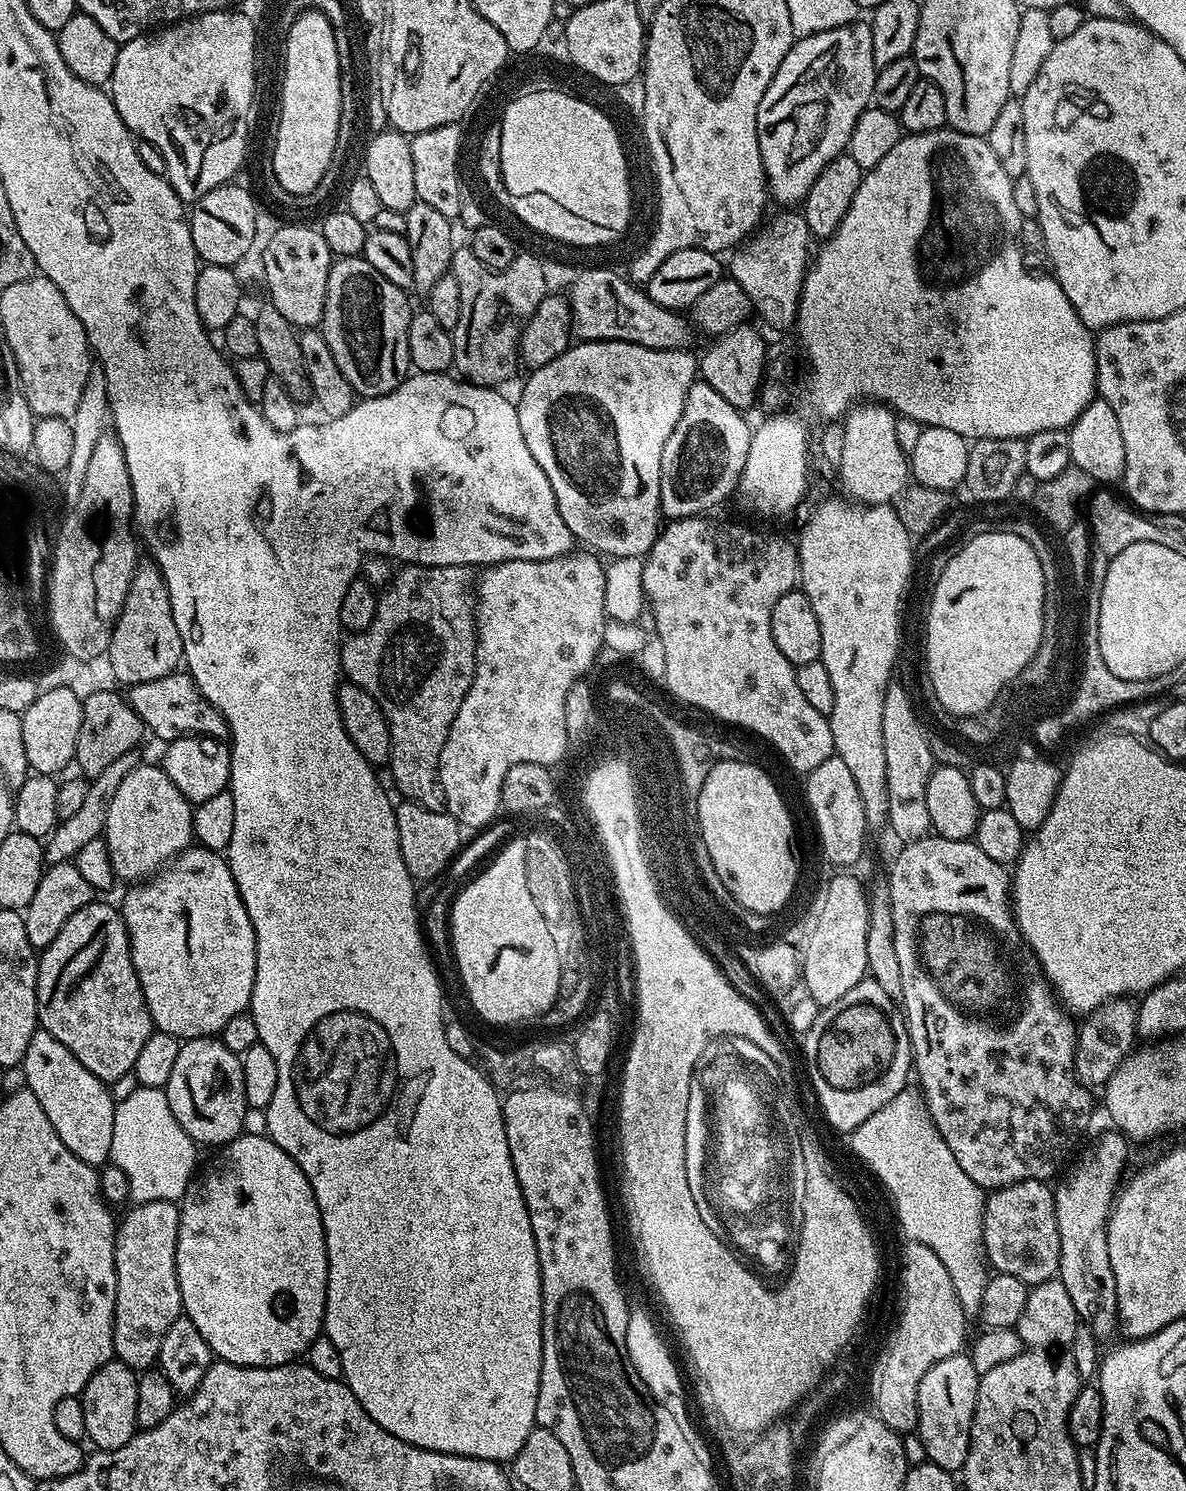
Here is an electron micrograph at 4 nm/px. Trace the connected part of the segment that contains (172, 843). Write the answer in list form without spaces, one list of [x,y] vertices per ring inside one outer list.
[[[147,762],[136,765],[118,786],[114,798],[110,798],[110,810],[106,810],[106,826],[103,839],[110,850],[110,862],[117,881],[143,882],[161,871],[173,858],[193,843],[193,805],[170,782],[163,767]]]

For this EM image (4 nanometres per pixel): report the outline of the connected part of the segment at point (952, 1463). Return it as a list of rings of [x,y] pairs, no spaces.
[[[955,1355],[930,1366],[930,1370],[922,1374],[922,1382],[918,1382],[916,1395],[918,1406],[916,1427],[925,1457],[949,1474],[959,1473],[963,1469],[965,1455],[968,1453],[976,1391],[980,1385],[980,1376],[960,1359],[959,1355]]]

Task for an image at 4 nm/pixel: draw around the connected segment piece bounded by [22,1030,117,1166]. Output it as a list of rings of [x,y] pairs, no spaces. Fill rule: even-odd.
[[[37,1030],[30,1038],[30,1046],[26,1046],[26,1054],[22,1065],[23,1083],[38,1098],[42,1110],[46,1110],[46,1118],[50,1118],[50,1126],[62,1138],[66,1150],[82,1162],[93,1166],[104,1166],[110,1160],[110,1142],[114,1139],[114,1110],[117,1101],[113,1100],[109,1085],[99,1080],[58,1038],[49,1032]]]

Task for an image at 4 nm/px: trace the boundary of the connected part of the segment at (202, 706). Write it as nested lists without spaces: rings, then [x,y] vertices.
[[[177,670],[169,676],[154,678],[154,682],[133,684],[127,689],[128,705],[138,714],[149,733],[152,732],[163,742],[171,742],[181,736],[210,736],[224,738],[228,736],[228,723],[219,710],[198,690],[194,678],[187,671]]]

